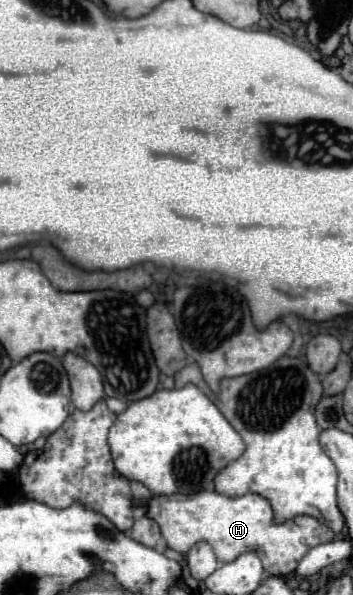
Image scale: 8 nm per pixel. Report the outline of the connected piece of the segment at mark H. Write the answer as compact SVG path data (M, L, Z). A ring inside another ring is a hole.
M200 491L192 495L156 495L148 503L150 519L154 519L160 525L162 537L166 539L168 547L186 553L194 543L206 541L214 549L218 561L230 563L242 553L256 553L266 569L268 575L284 577L296 569L296 563L314 547L320 543L328 543L334 539L334 533L330 527L320 523L318 519L310 515L298 515L292 521L274 523L274 513L270 503L256 495L248 493L242 497L224 497L216 491Z

